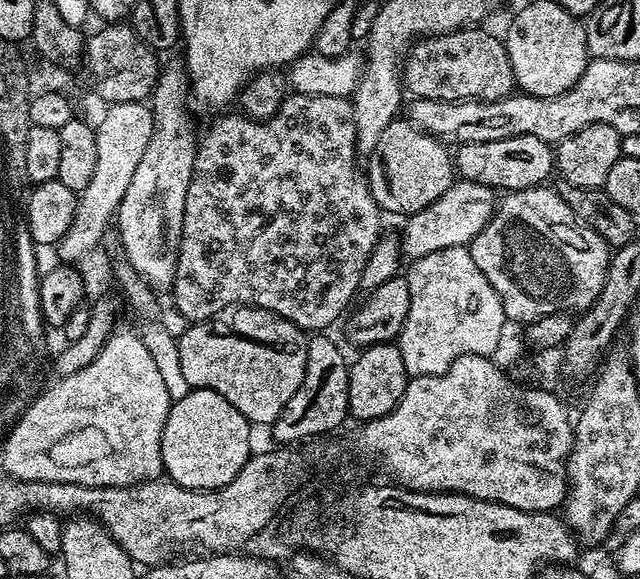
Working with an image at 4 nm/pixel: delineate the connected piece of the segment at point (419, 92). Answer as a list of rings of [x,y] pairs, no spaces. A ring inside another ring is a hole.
[[[461,29],[449,35],[429,35],[412,44],[402,68],[402,83],[409,96],[460,103],[463,99],[498,101],[513,94],[516,78],[508,50],[488,31]]]

